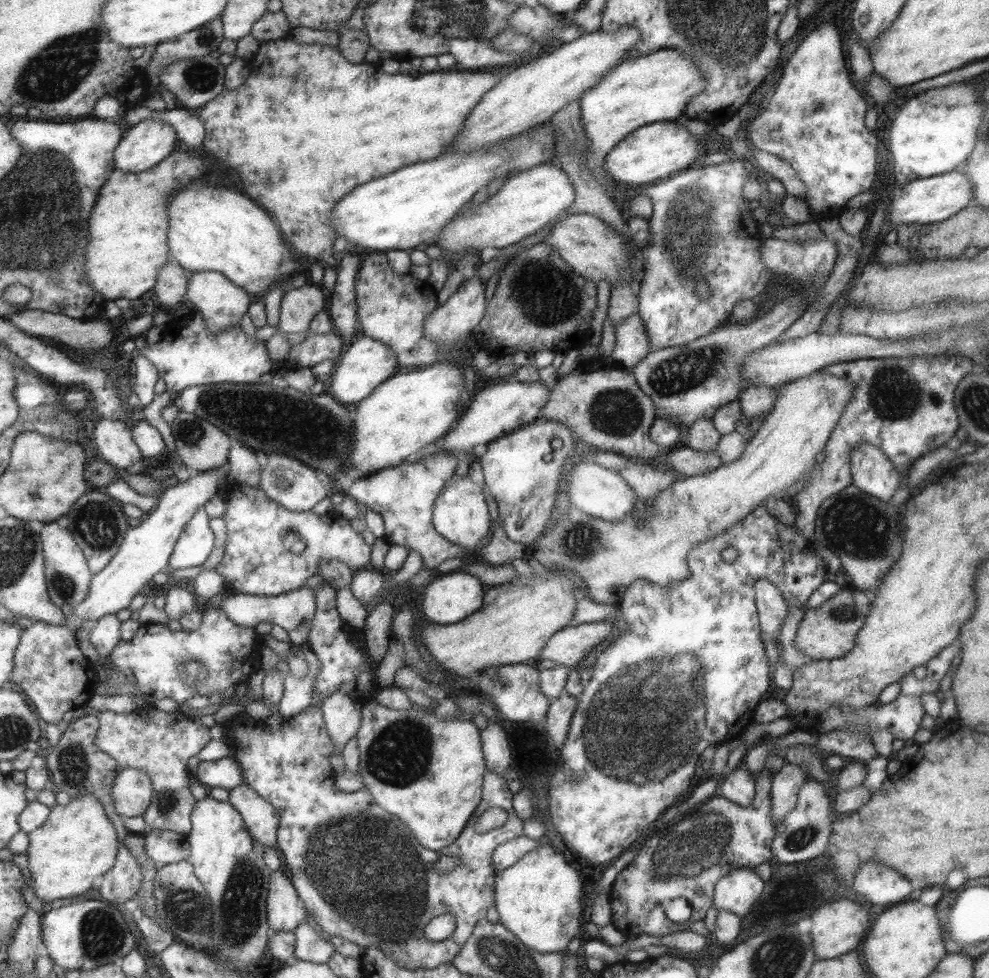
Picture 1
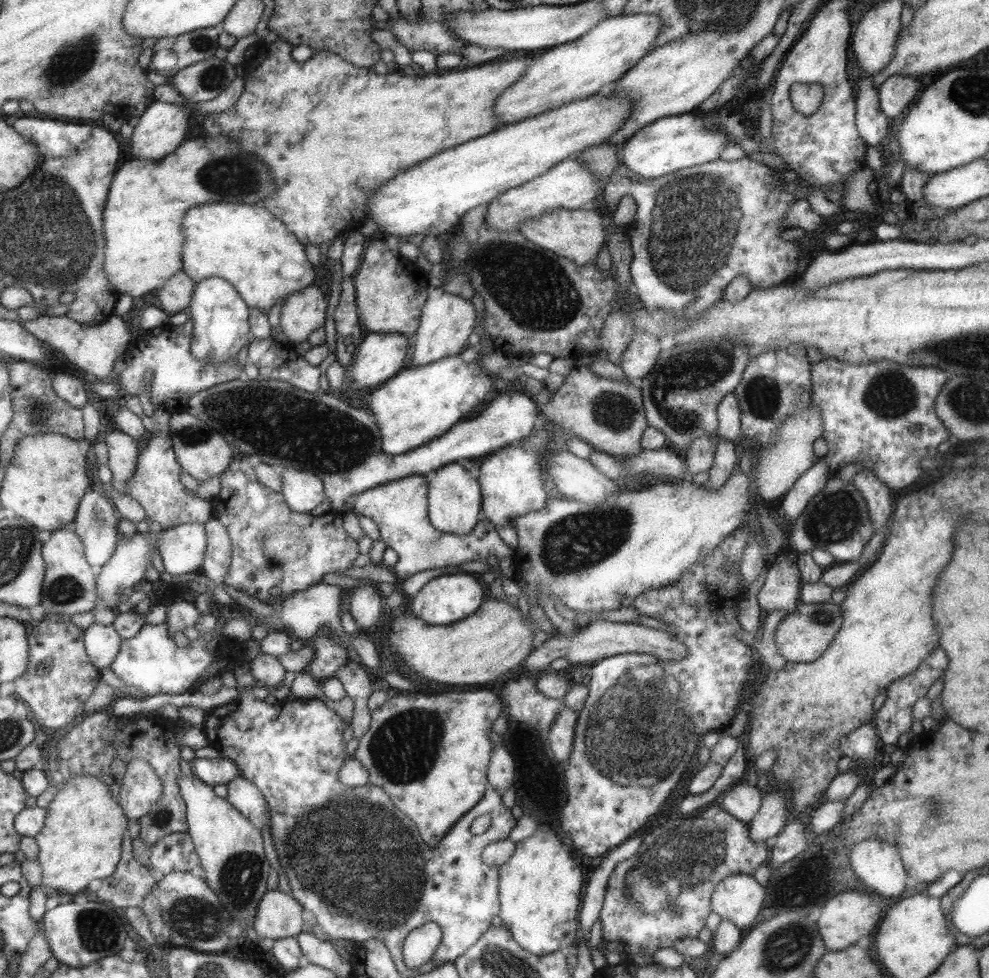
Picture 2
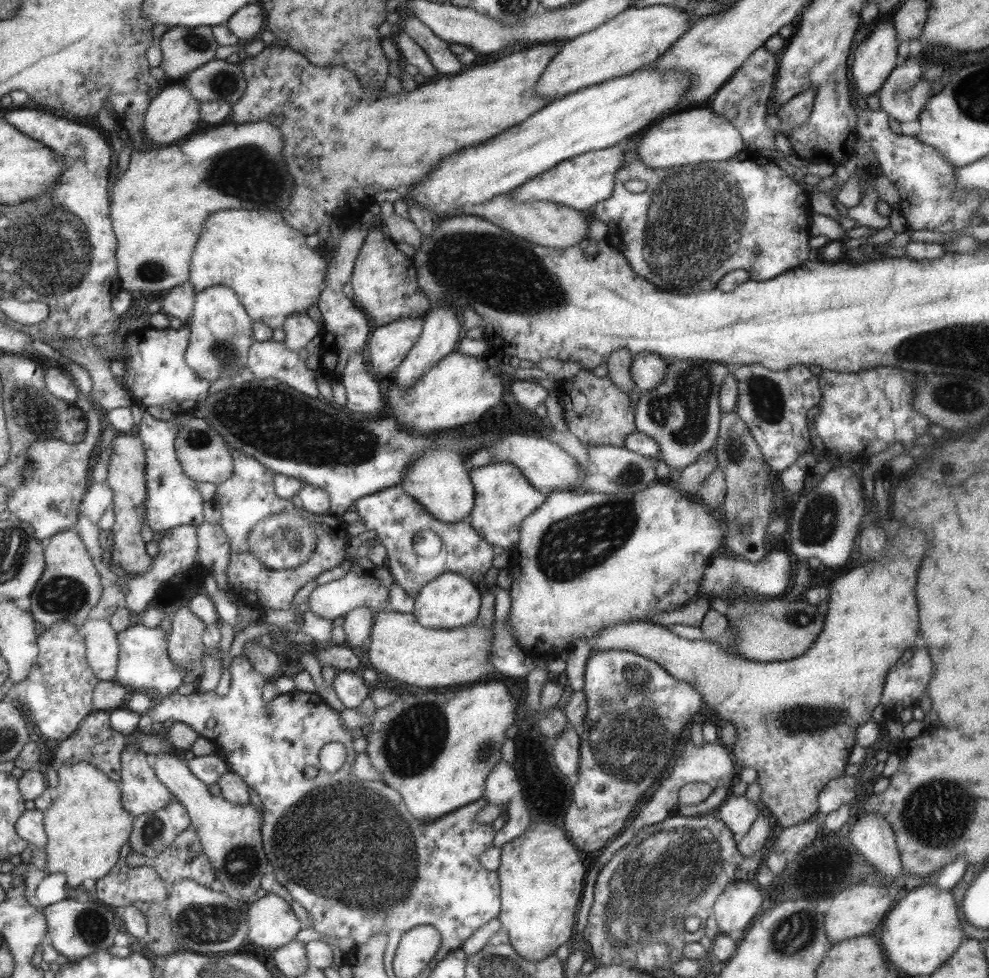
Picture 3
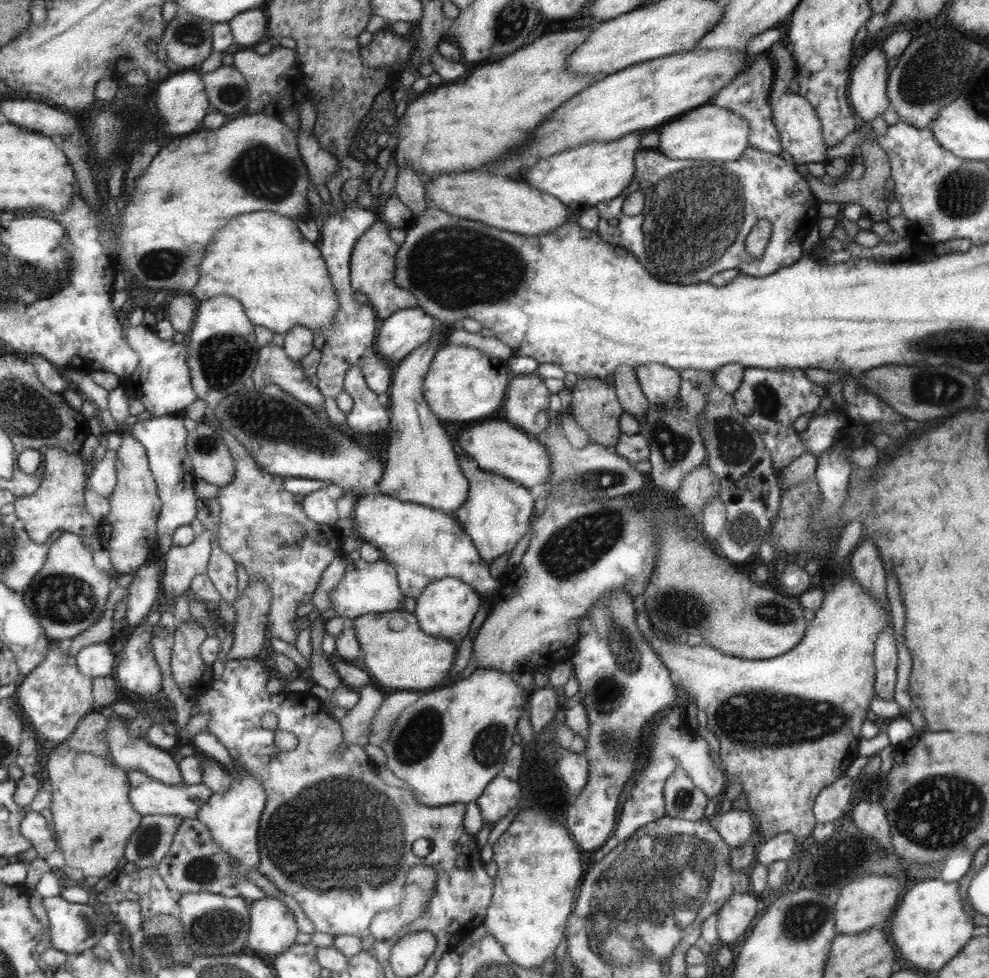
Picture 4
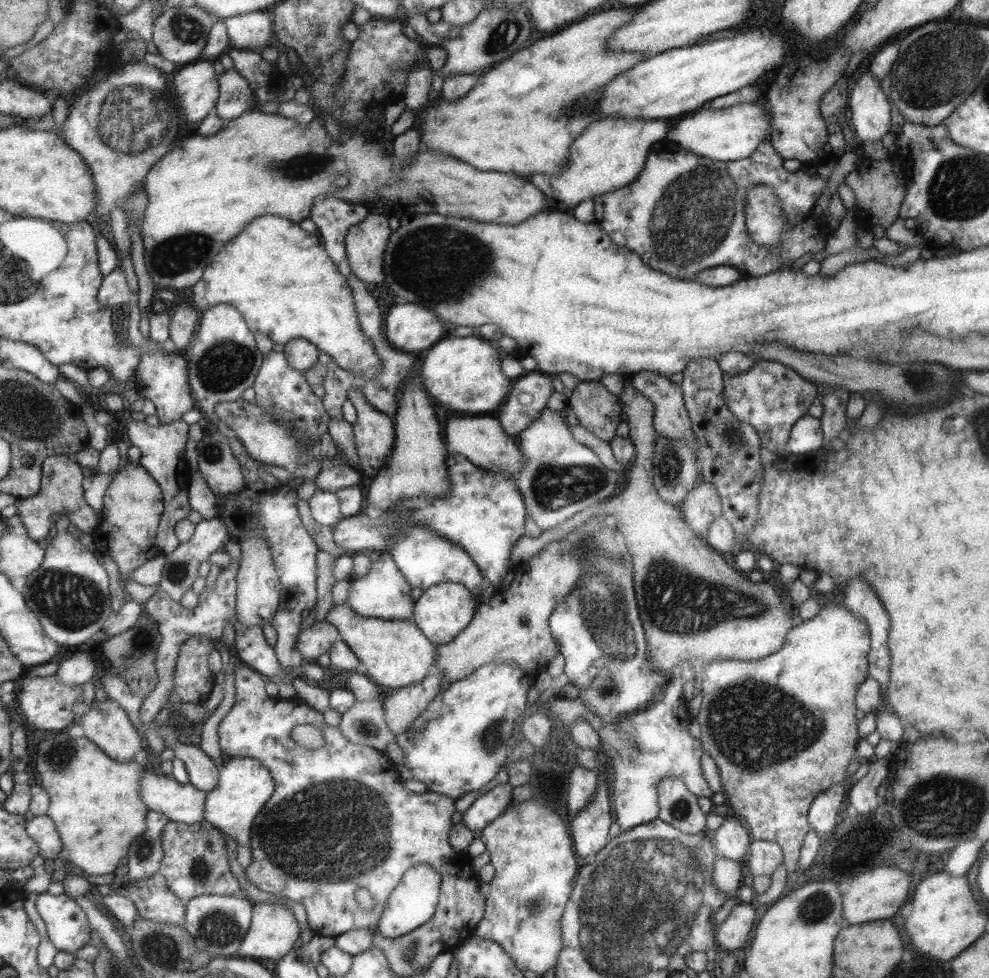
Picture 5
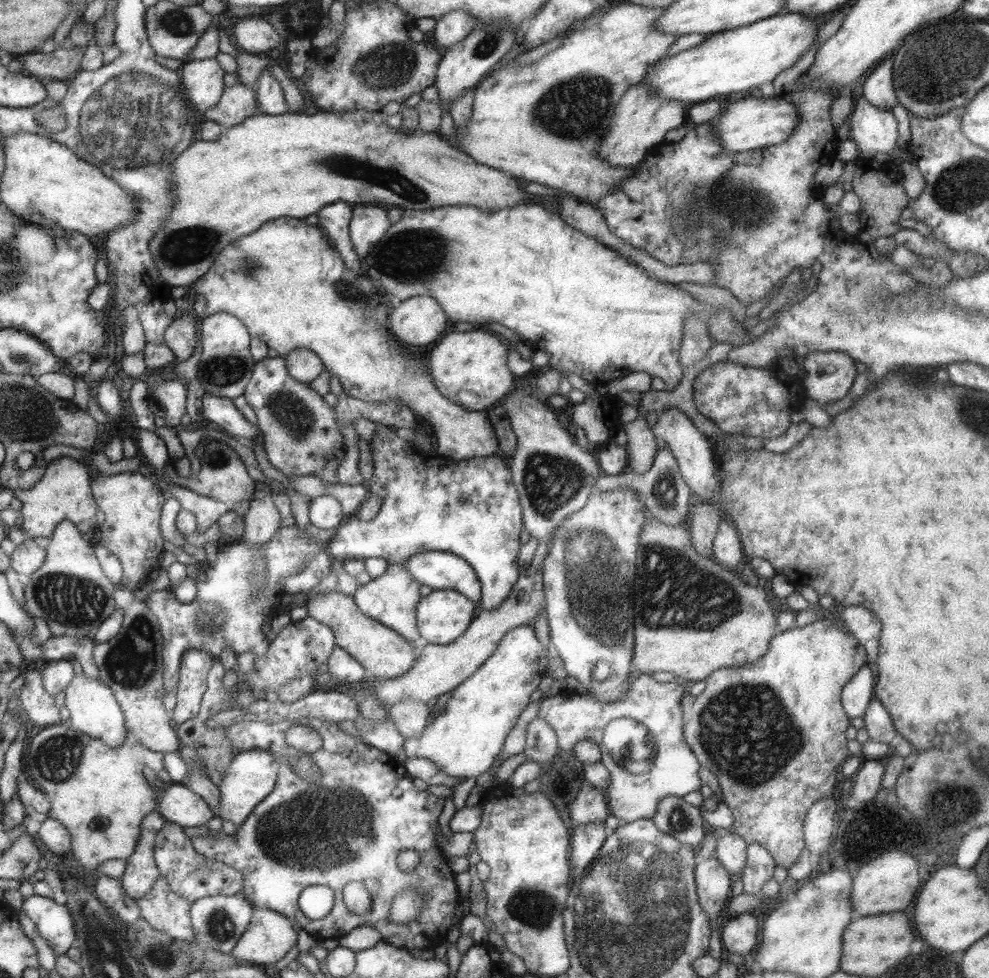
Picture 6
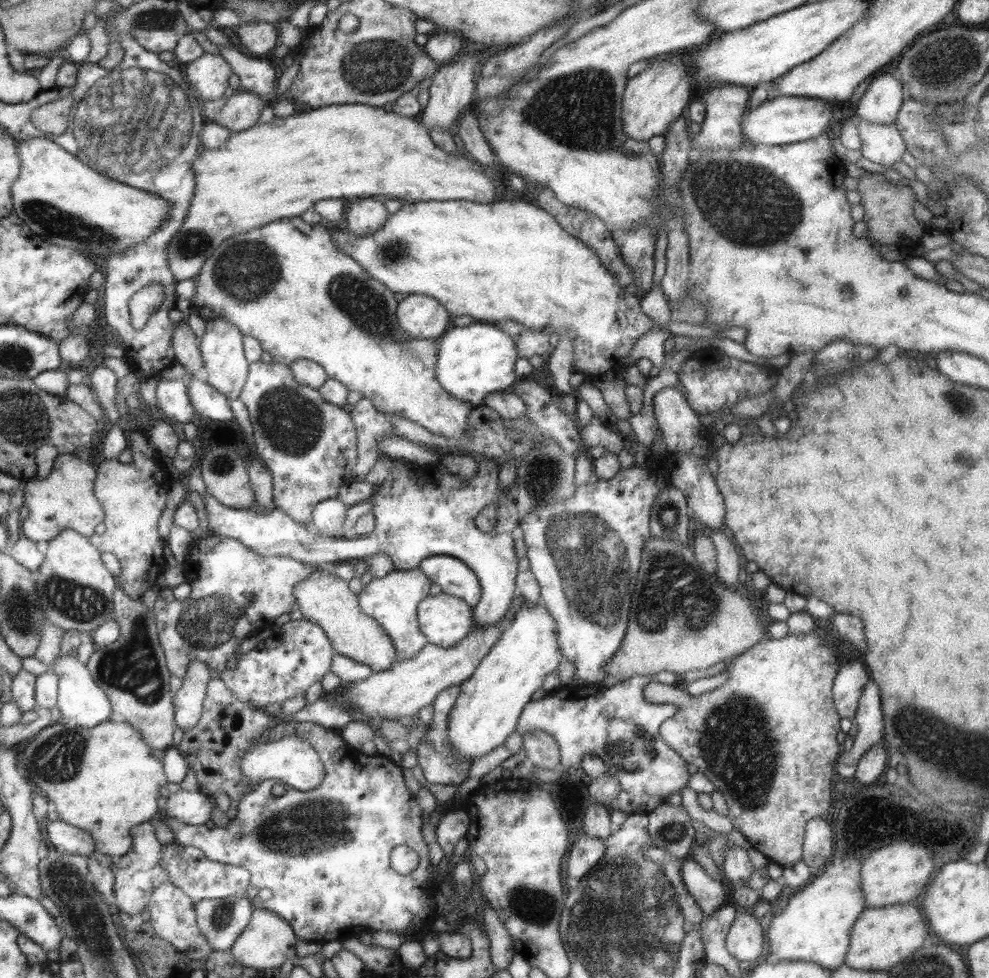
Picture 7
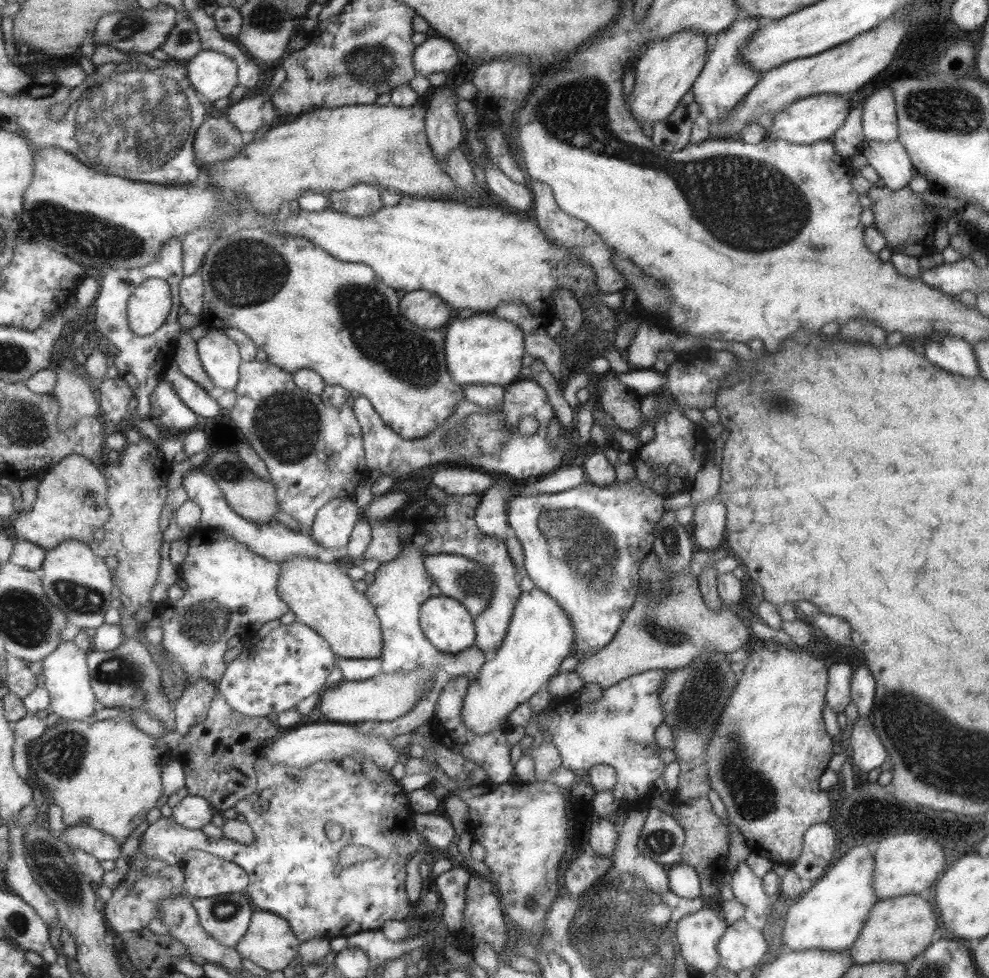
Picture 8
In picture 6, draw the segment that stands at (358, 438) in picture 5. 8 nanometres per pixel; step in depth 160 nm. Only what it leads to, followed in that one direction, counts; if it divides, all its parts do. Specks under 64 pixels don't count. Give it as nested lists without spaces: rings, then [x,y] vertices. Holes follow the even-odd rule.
[[[377,425],[377,435],[373,437],[373,442],[369,443],[372,456],[373,471],[371,471],[371,479],[367,480],[369,484],[369,495],[381,499],[381,507],[375,515],[375,518],[369,522],[363,522],[346,517],[344,523],[341,523],[339,529],[335,531],[333,537],[327,542],[326,551],[333,560],[344,559],[365,559],[365,558],[384,558],[388,564],[404,563],[409,557],[417,553],[425,551],[441,551],[453,554],[463,559],[475,571],[480,582],[480,599],[477,604],[478,609],[485,611],[494,610],[505,597],[510,593],[511,587],[515,584],[519,574],[522,572],[521,568],[517,566],[516,558],[520,547],[519,533],[524,528],[522,520],[521,506],[518,500],[518,494],[515,486],[512,484],[512,476],[508,468],[508,461],[502,455],[495,454],[482,457],[473,457],[465,460],[455,460],[443,455],[420,455],[408,443],[395,435],[395,429],[383,425]]]

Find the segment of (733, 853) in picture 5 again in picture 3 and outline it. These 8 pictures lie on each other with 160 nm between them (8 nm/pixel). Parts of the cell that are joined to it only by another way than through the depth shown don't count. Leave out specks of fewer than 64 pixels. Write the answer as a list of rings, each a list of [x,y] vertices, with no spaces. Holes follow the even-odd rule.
[[[744,795],[733,796],[719,804],[715,809],[716,817],[731,831],[736,843],[751,828],[754,820],[758,817],[761,807],[746,799]]]

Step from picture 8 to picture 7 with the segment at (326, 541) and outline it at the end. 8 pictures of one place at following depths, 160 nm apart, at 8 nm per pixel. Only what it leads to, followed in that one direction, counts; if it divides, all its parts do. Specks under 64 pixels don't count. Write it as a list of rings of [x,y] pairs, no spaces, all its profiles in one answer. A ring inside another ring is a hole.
[[[337,498],[323,500],[313,507],[311,524],[319,532],[319,535],[339,537],[348,508],[348,506],[343,505],[343,502],[339,502]]]

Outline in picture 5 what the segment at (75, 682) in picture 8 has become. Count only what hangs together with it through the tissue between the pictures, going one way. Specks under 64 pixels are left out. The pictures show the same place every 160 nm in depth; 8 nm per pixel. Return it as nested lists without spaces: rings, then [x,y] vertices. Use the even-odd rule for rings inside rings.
[[[108,697],[103,701],[95,699],[89,705],[89,710],[76,720],[81,725],[83,736],[94,742],[106,756],[109,756],[115,762],[135,760],[137,764],[144,766],[146,769],[149,768],[152,757],[149,755],[147,747],[141,745],[135,727],[131,724],[123,708]]]

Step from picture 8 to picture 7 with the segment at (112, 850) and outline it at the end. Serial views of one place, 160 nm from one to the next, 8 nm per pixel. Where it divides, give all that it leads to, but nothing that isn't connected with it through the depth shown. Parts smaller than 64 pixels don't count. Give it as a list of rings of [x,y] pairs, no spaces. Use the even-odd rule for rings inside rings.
[[[59,818],[55,821],[45,820],[44,823],[43,830],[47,834],[47,840],[55,848],[59,847],[69,854],[91,856],[94,851],[94,842],[87,831],[68,825]]]

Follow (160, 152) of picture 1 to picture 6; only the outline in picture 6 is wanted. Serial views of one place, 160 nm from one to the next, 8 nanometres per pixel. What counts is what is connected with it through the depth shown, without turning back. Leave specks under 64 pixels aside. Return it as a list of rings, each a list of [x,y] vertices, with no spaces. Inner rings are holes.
[[[215,59],[187,61],[181,68],[180,84],[189,104],[197,112],[203,114],[219,100],[225,86],[223,70]]]

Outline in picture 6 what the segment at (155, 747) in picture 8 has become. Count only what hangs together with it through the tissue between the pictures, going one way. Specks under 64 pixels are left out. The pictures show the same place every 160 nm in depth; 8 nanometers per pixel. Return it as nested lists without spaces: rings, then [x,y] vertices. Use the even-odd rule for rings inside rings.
[[[61,721],[57,724],[43,727],[41,731],[31,738],[29,742],[29,748],[27,748],[27,772],[31,776],[33,782],[37,782],[40,791],[48,798],[50,802],[50,809],[47,814],[49,818],[58,820],[71,835],[71,850],[74,858],[85,870],[87,868],[95,869],[104,860],[109,860],[111,858],[127,858],[133,851],[138,839],[139,834],[139,823],[147,814],[156,810],[156,801],[158,800],[159,794],[157,793],[155,787],[149,783],[145,777],[143,777],[143,768],[147,767],[153,770],[154,773],[159,772],[163,769],[163,756],[162,752],[152,751],[145,748],[137,739],[136,736],[127,734],[127,736],[115,746],[107,746],[101,739],[89,736],[88,734],[82,733],[81,731],[75,730],[68,726],[68,721]]]

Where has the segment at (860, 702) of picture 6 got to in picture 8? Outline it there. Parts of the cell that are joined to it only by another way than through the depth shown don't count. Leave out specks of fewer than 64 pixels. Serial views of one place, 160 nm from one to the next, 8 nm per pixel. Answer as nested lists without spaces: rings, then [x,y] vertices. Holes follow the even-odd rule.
[[[833,664],[827,670],[827,694],[825,694],[825,702],[835,714],[843,712],[843,709],[850,701],[850,674],[851,668],[847,664]]]

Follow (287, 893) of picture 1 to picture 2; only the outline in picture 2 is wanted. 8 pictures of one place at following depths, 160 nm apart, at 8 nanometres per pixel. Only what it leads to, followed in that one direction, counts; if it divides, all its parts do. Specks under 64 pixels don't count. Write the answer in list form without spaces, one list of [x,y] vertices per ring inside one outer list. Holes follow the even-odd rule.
[[[277,888],[266,890],[257,903],[252,931],[254,935],[269,940],[296,937],[303,928],[302,910],[291,894]]]

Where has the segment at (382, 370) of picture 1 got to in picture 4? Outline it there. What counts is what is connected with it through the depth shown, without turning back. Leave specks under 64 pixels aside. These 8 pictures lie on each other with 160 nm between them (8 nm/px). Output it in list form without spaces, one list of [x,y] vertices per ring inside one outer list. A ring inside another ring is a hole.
[[[422,308],[396,310],[380,320],[375,350],[394,367],[419,346],[427,344],[435,328],[435,320]]]

